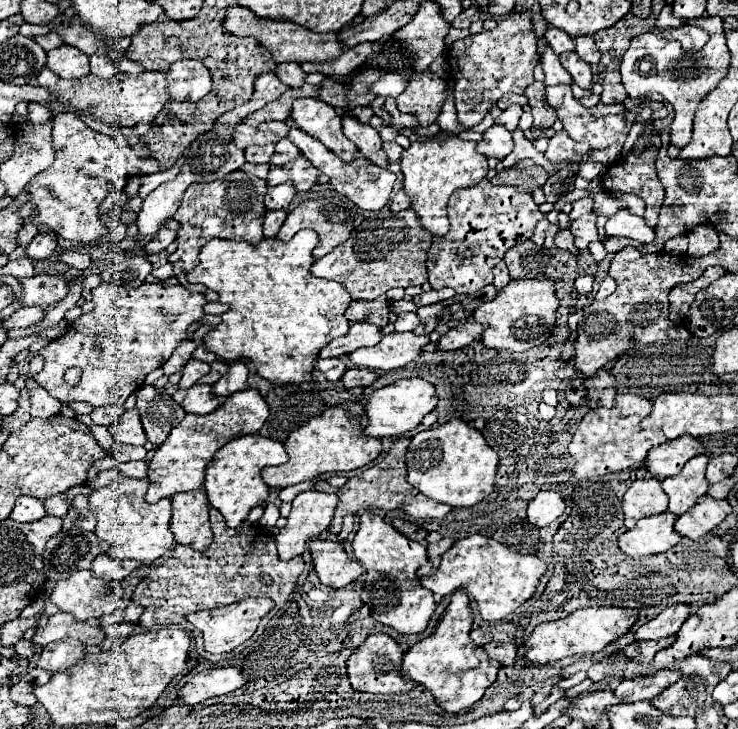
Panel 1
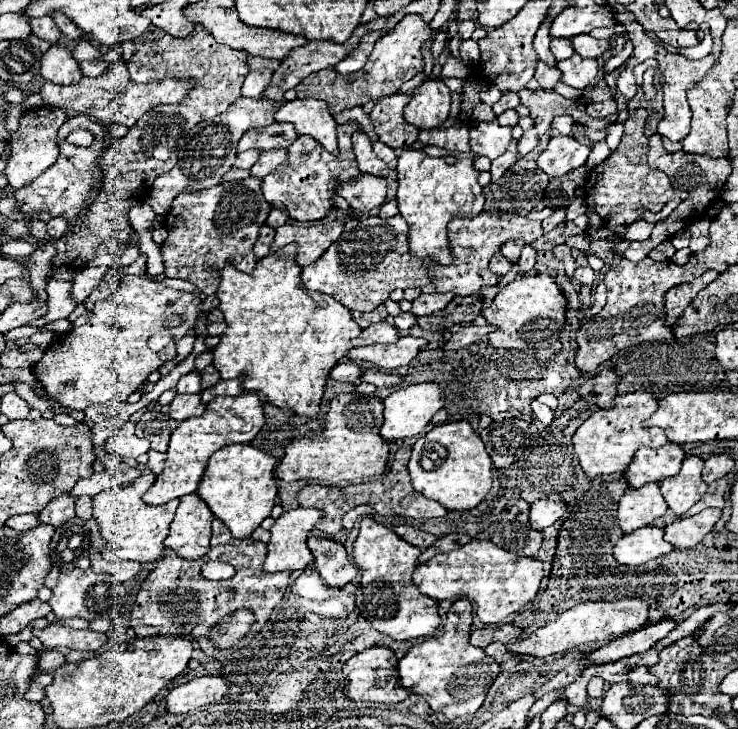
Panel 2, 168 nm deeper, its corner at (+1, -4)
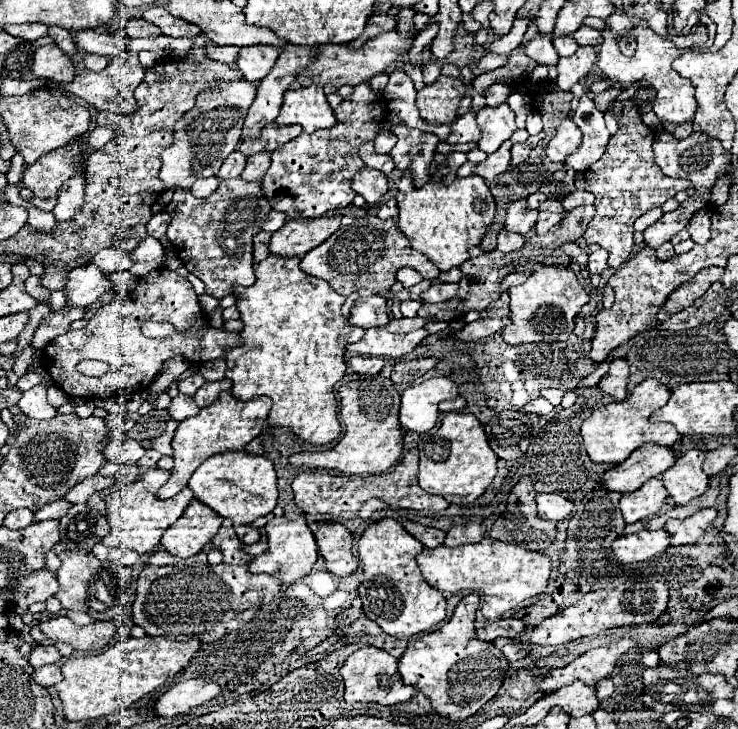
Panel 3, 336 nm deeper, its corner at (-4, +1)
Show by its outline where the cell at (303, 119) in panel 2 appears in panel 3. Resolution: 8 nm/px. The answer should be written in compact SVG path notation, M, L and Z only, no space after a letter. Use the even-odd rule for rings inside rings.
M307 86L299 90L287 90L277 124L299 124L305 132L319 128L333 128L337 124L335 114L319 86Z

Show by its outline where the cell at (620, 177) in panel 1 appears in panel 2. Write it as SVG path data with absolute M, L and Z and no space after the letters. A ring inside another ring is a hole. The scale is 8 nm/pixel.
M630 109L628 119L624 123L624 135L616 151L608 155L600 165L596 165L586 181L586 205L588 205L588 231L586 237L590 239L590 247L586 253L596 255L604 261L606 267L614 263L614 247L624 240L622 231L640 219L640 209L658 213L672 197L682 200L688 197L685 191L676 191L668 177L662 171L648 167L648 137L644 135L648 111L646 109Z

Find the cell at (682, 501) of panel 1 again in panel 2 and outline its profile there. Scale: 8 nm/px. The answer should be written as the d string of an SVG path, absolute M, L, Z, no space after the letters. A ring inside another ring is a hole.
M686 457L682 461L682 469L678 475L668 477L660 483L660 491L668 503L668 507L680 517L684 515L694 503L702 499L706 493L706 483L702 481L702 459L700 457Z

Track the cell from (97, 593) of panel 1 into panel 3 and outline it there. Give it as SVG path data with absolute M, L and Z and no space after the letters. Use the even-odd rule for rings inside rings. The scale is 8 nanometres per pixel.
M75 550L75 552L61 552L61 568L57 572L59 592L57 600L67 610L81 610L93 616L95 620L113 620L119 616L131 616L131 606L135 600L137 590L137 572L127 566L119 566L111 560L103 562L91 552Z

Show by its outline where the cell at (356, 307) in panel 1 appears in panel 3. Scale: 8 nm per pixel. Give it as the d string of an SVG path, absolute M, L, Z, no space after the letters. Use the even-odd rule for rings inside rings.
M361 296L351 308L349 322L361 328L385 326L389 322L387 300L383 296Z

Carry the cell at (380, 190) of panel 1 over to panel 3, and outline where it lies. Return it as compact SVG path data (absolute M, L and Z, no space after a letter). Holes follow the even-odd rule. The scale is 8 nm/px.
M363 168L353 176L353 190L361 194L367 204L377 204L387 192L387 176L375 168Z

